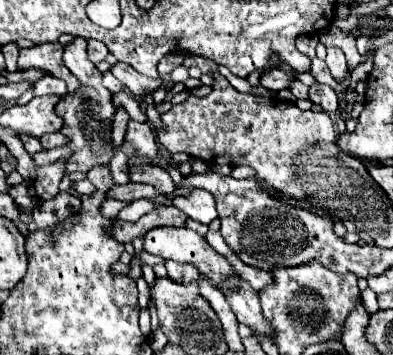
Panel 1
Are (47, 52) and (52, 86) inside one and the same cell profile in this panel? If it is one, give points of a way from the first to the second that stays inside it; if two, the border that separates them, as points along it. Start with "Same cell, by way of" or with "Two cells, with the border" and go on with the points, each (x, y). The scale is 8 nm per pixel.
Two cells, with the border (48, 74), (63, 79), (65, 82), (67, 82), (67, 92)

